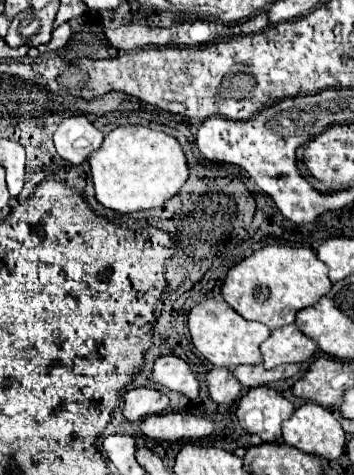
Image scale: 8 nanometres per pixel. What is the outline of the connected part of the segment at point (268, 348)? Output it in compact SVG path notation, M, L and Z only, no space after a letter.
M295 325L271 331L271 337L261 345L263 367L273 369L283 363L305 363L317 353L317 343L305 337Z

